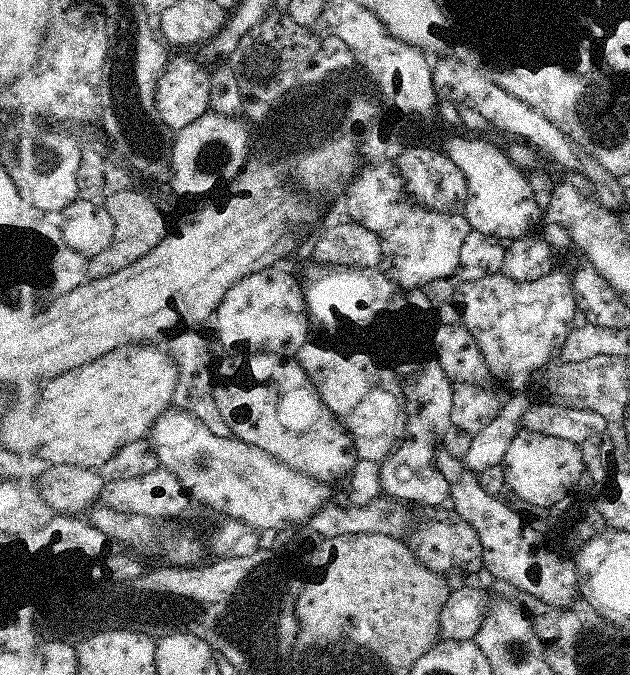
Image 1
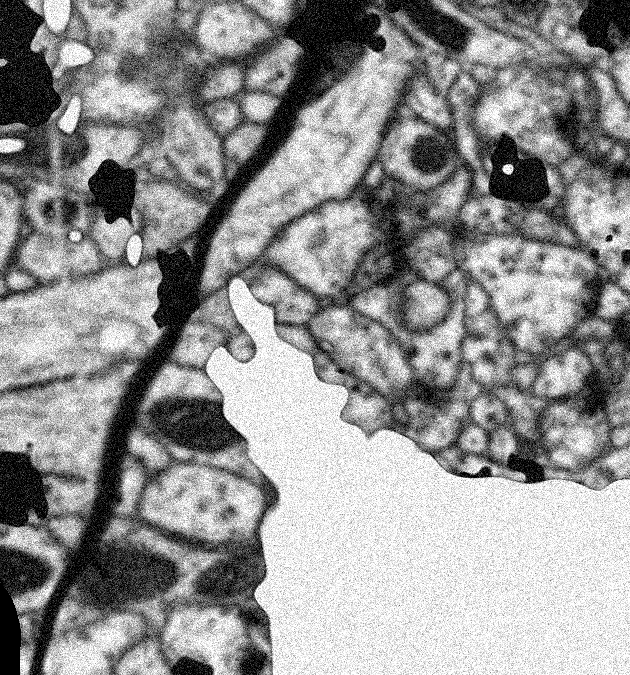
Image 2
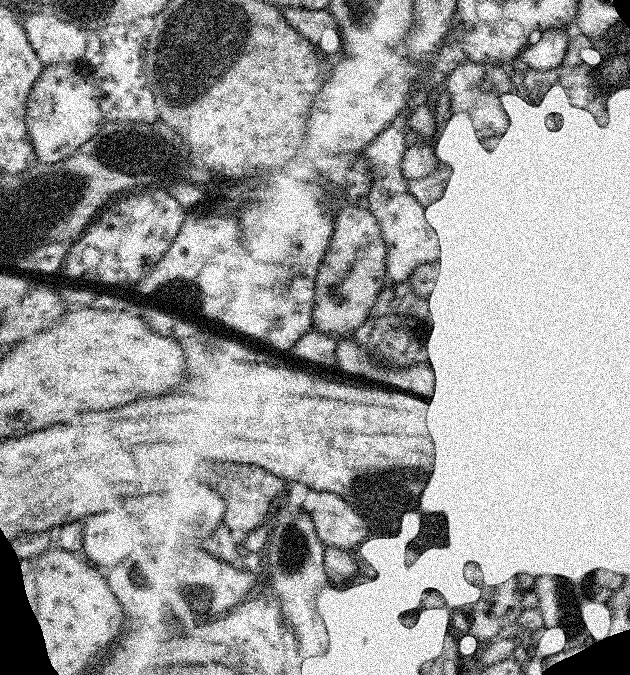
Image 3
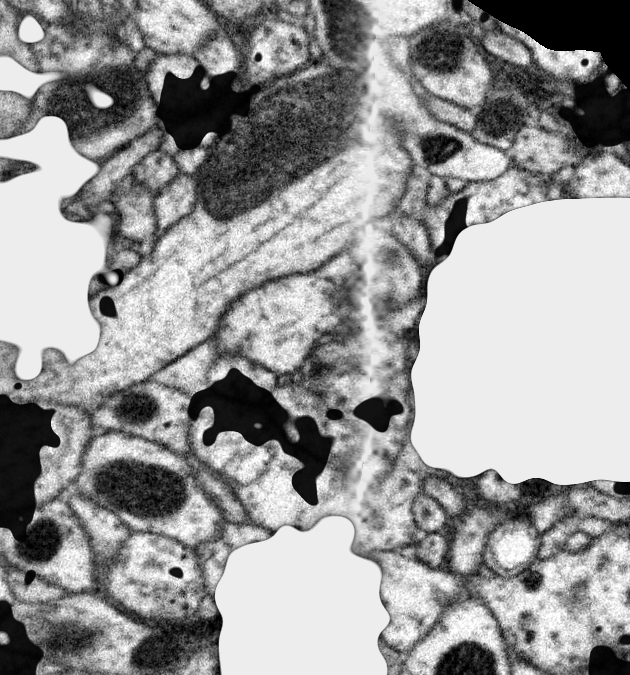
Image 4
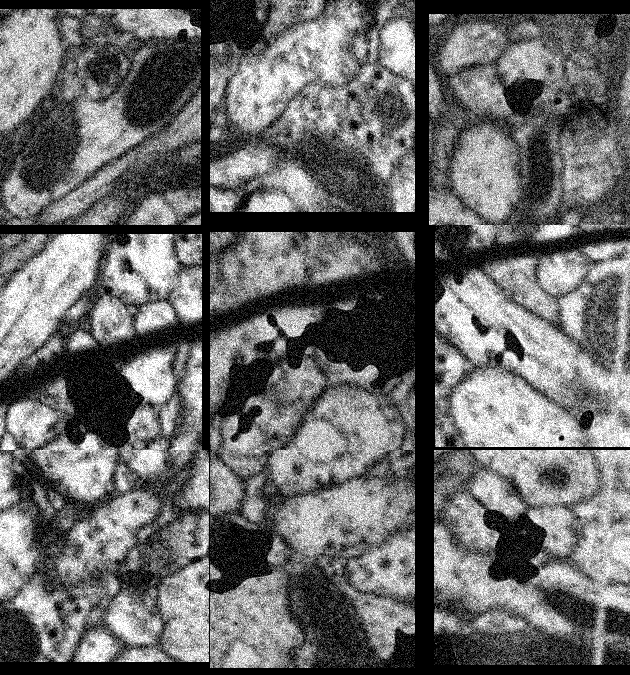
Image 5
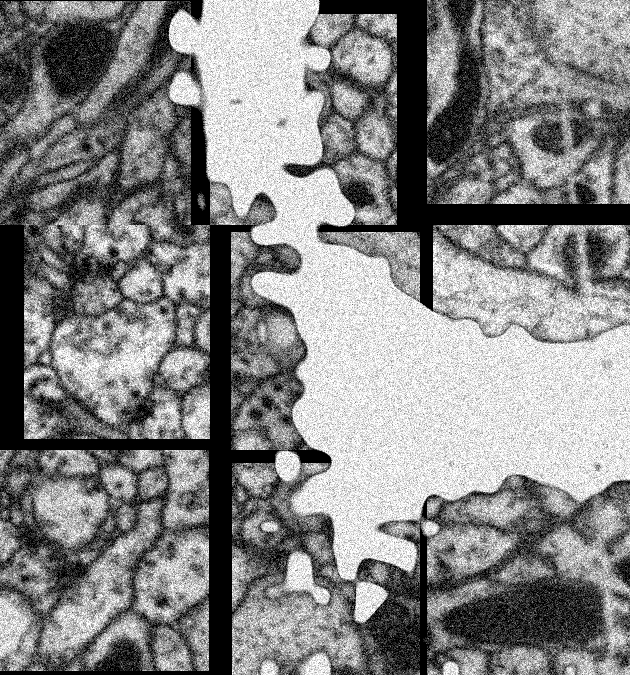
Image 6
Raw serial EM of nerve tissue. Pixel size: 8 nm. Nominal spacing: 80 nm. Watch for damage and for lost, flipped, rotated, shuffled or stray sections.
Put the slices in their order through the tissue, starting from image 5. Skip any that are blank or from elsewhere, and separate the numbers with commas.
5, 1, 6, 3, 2, 4

